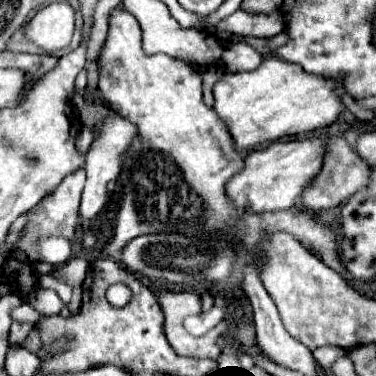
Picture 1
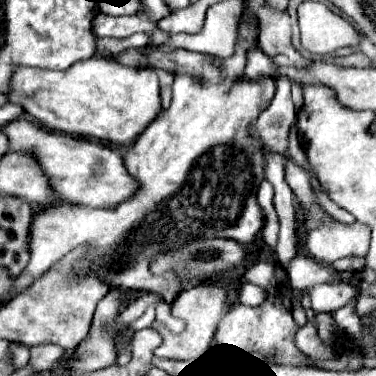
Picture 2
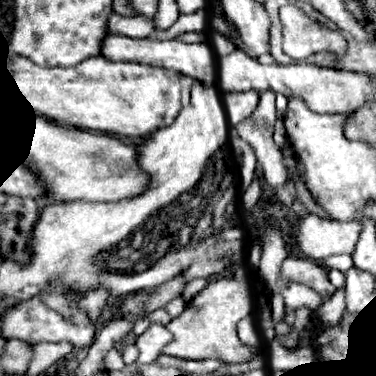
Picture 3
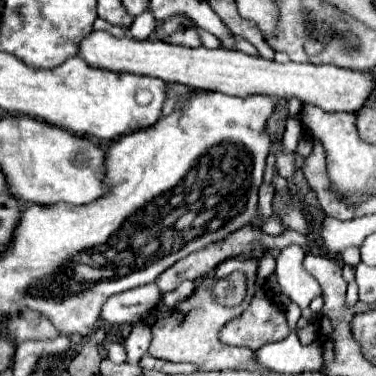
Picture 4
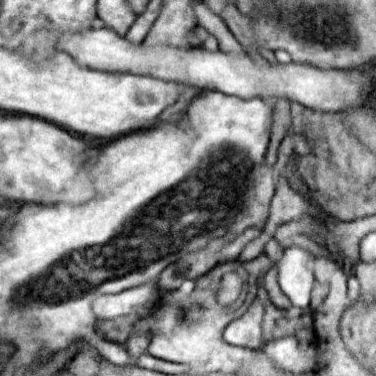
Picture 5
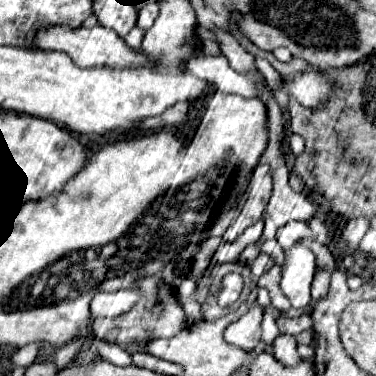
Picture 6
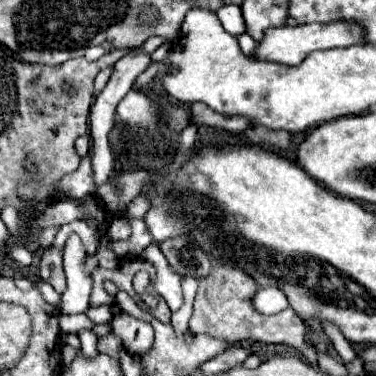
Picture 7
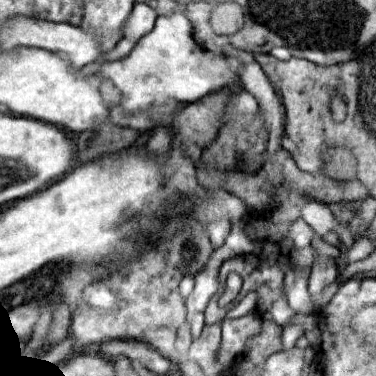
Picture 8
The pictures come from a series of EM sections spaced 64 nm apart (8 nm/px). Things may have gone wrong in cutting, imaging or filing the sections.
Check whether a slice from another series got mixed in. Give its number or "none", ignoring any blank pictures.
none

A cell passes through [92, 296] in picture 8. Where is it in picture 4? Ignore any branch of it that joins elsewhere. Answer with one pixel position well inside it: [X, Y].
[127, 307]

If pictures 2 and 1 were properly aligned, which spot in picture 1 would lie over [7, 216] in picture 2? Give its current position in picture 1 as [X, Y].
[368, 216]

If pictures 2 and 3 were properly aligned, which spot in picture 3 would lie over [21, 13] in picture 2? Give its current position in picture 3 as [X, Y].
[30, 12]

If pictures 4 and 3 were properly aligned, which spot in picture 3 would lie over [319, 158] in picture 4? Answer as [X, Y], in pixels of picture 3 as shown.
[303, 160]

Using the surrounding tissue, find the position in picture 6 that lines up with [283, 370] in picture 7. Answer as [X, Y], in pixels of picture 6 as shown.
[92, 370]

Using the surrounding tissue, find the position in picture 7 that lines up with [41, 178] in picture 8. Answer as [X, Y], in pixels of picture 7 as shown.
[334, 178]

